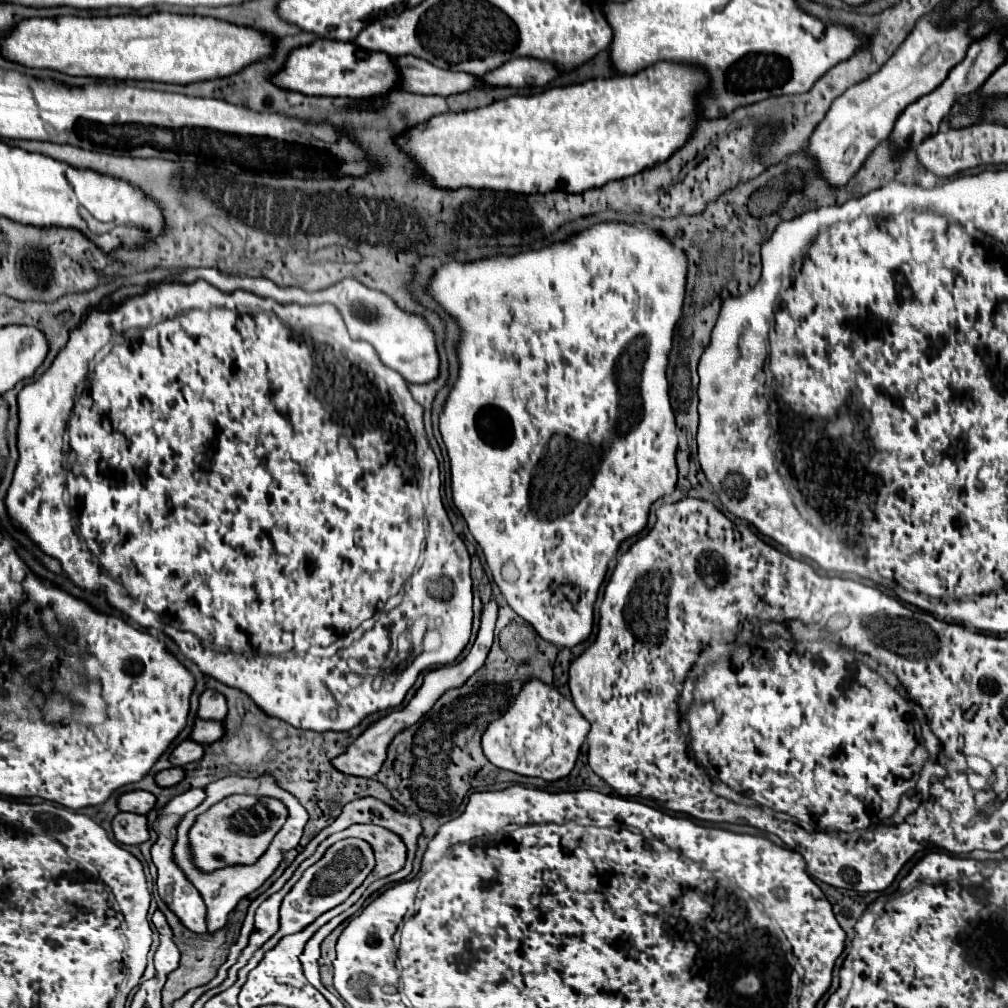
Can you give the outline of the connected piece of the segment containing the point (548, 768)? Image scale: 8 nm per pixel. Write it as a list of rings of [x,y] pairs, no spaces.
[[[532,678],[522,686],[510,710],[488,724],[482,736],[482,750],[502,770],[556,782],[572,772],[588,732],[590,722],[586,722],[572,700],[564,698],[554,686]]]

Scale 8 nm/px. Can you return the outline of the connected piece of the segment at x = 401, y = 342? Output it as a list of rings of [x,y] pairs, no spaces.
[[[184,268],[180,276],[172,276],[170,280],[176,282],[194,282],[194,280],[206,280],[212,286],[220,288],[222,292],[234,292],[234,290],[246,290],[252,294],[258,294],[262,298],[272,298],[280,304],[324,304],[330,302],[334,304],[342,316],[344,322],[348,326],[348,332],[354,340],[366,340],[374,346],[374,350],[378,352],[380,360],[400,372],[410,384],[428,384],[432,380],[438,378],[440,374],[440,356],[436,350],[436,336],[432,326],[426,322],[426,318],[422,314],[414,314],[414,312],[406,312],[402,310],[388,294],[382,294],[378,290],[370,290],[368,286],[360,284],[356,278],[344,278],[328,288],[316,290],[316,292],[308,292],[300,286],[278,286],[274,282],[270,282],[270,278],[250,278],[250,276],[234,276],[234,274],[222,274],[218,268]]]

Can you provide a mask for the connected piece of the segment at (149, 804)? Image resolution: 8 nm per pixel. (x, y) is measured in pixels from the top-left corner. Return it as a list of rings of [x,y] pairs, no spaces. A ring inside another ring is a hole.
[[[132,790],[124,792],[118,798],[118,808],[122,812],[134,812],[134,814],[148,814],[156,804],[154,794],[144,792],[144,790]]]

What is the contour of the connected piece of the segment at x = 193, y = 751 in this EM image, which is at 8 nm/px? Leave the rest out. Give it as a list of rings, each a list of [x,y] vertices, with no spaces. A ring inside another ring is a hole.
[[[184,740],[182,744],[178,744],[178,746],[172,750],[172,754],[170,754],[168,760],[170,760],[172,766],[186,766],[186,764],[190,764],[190,762],[200,760],[202,754],[204,754],[204,746],[192,742],[192,740]]]

